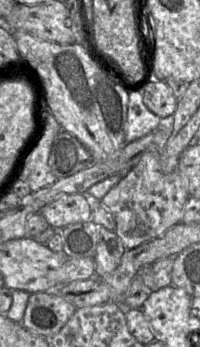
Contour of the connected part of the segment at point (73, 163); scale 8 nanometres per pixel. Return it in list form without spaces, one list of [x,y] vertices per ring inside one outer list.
[[[61,130],[55,137],[49,155],[49,166],[57,179],[63,179],[95,162],[91,152],[75,136]]]

